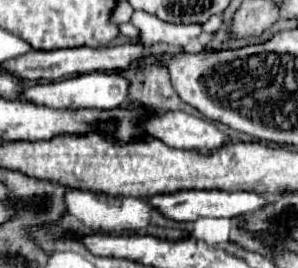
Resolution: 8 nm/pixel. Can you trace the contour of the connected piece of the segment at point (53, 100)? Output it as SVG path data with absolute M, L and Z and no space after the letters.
M86 73L72 79L62 79L54 83L36 83L24 87L20 99L44 105L50 109L116 109L126 99L126 79L118 73Z

